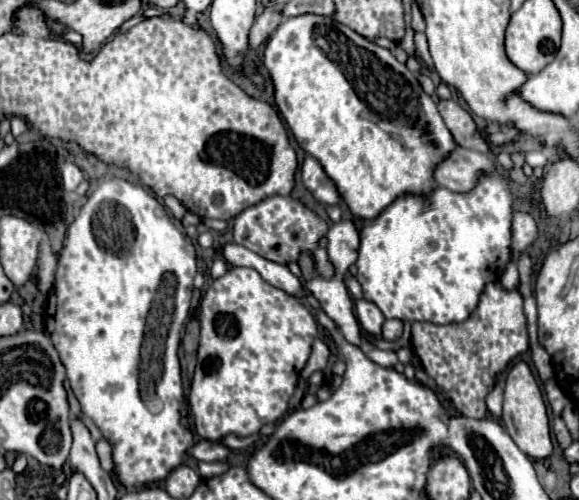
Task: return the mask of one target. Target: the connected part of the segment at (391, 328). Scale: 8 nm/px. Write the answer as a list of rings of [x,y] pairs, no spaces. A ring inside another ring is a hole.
[[[386,320],[382,324],[382,338],[398,340],[400,334],[402,334],[402,322],[400,320]]]

